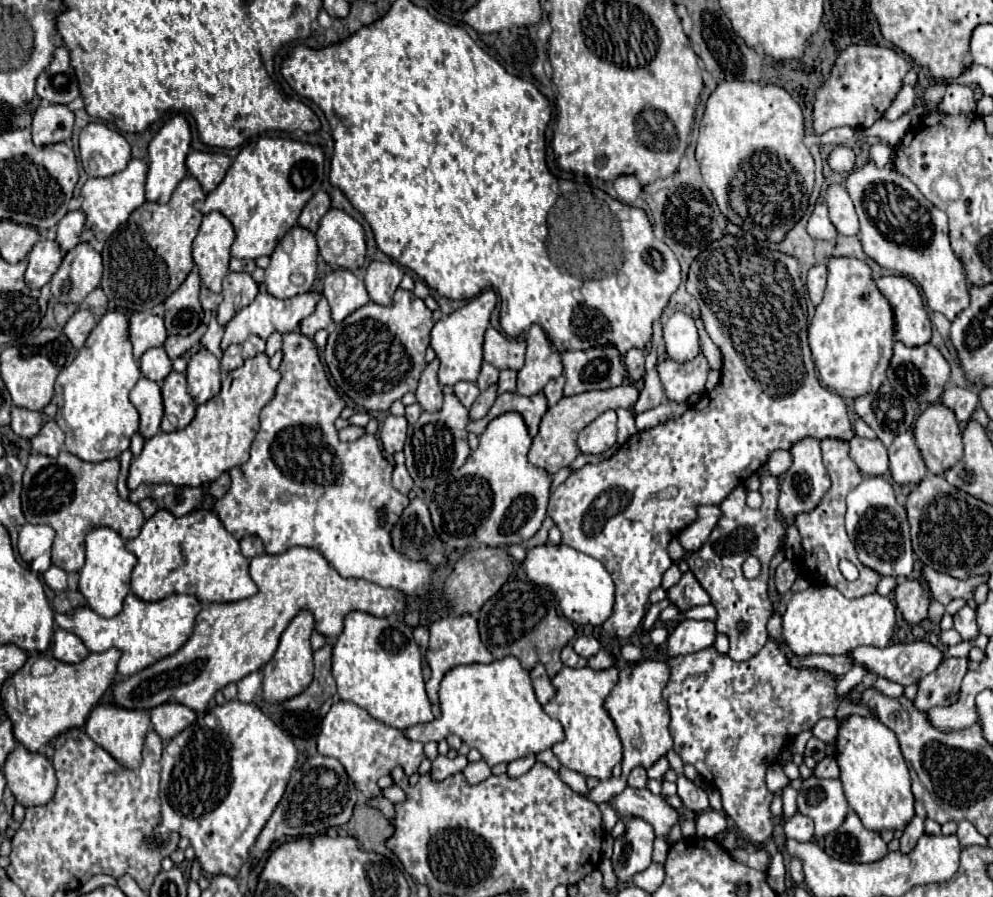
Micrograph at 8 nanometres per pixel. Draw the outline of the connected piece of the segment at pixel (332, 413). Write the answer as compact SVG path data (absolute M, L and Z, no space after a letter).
M285 333L281 351L281 381L275 399L261 411L261 429L253 439L249 461L229 471L231 487L215 501L215 513L235 539L257 535L271 555L295 545L313 547L323 553L341 577L361 577L381 587L395 587L405 595L423 597L431 581L431 567L425 561L405 559L391 545L389 531L407 507L409 497L391 485L393 465L383 457L377 437L363 435L351 443L339 441L335 419L341 415L345 399L331 387L319 351L307 335Z

